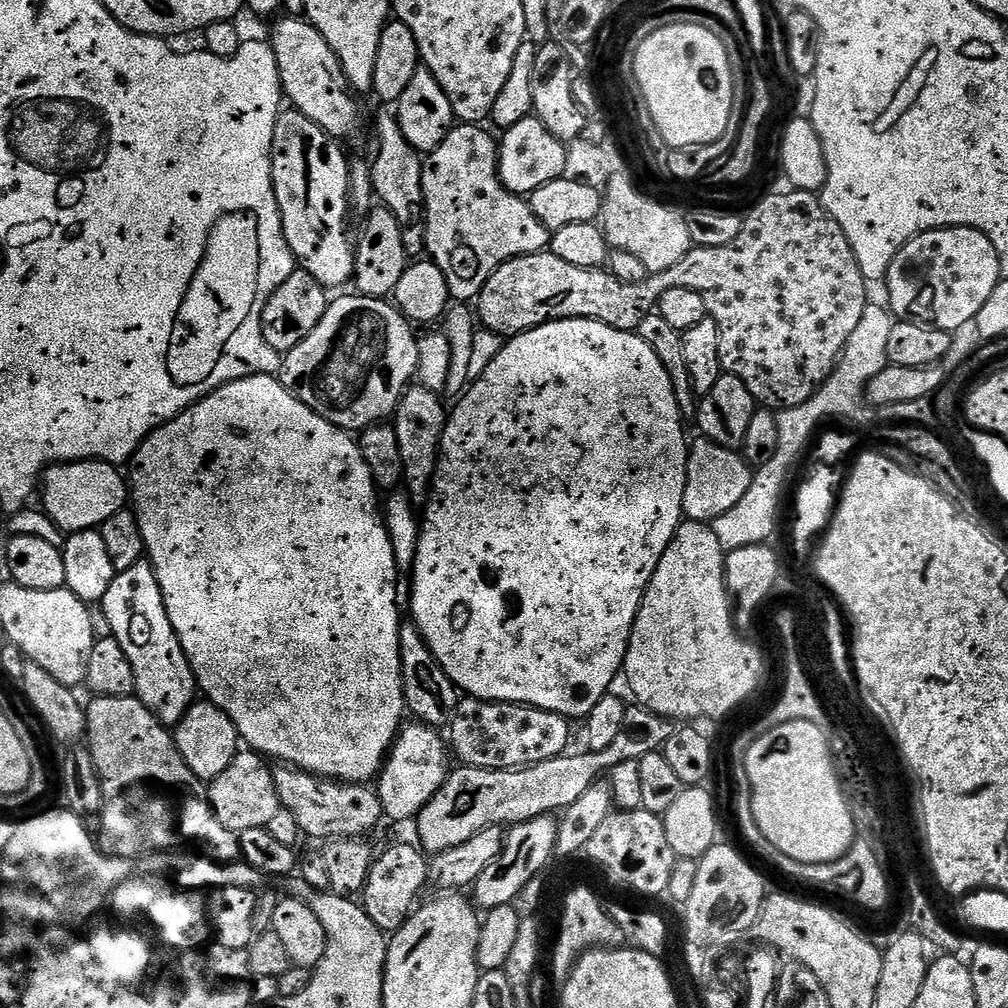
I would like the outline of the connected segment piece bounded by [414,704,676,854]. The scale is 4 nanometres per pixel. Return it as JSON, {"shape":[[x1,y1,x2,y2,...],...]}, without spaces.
{"shape":[[634,704,625,709,622,728,618,730,617,737,602,751,586,750,576,756,563,754,514,770,455,767,439,792,430,798,414,820,416,832,420,835,419,843,425,853,444,852,447,848,457,848,458,845,465,844,483,828,520,824,534,816,555,813,555,808,569,808,571,804,578,802,578,794,582,794,582,790,588,790,592,783,605,772,611,771,619,762,638,762,646,754,663,749,675,729,673,721]]}

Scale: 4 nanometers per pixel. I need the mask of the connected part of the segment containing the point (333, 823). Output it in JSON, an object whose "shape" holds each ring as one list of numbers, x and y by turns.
{"shape":[[291,766,277,767,272,777,276,783,280,807,290,810,290,814,298,818,298,826,305,837,313,836,323,842,348,842,353,838,367,837,364,835,374,831,380,820,385,819,377,789,368,784,345,784]]}

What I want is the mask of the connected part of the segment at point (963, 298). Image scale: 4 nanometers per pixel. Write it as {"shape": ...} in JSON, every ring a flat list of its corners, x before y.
{"shape":[[936,228,932,232,923,232,920,236,908,240,906,246,902,246,902,250,898,250,894,262,890,262,890,270,886,277,886,285,888,284,886,304,893,317,911,318,921,324,930,324,933,328,940,328,943,332,956,334,959,333,959,328,964,328,967,324,969,327,975,321,978,310,982,310,982,306,986,306,986,298,990,298,990,294,994,294,994,286,998,286,1000,279,1002,279,1000,275,1000,255,994,250,994,246,986,234,982,234,973,228]]}

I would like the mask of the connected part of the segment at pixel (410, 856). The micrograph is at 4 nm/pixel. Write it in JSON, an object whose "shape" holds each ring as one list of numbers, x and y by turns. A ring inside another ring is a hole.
{"shape":[[392,844,381,856,379,853,373,859,364,883,362,903,366,914,385,934,396,933,408,921,417,907,420,891,428,884,429,857,413,844]]}

